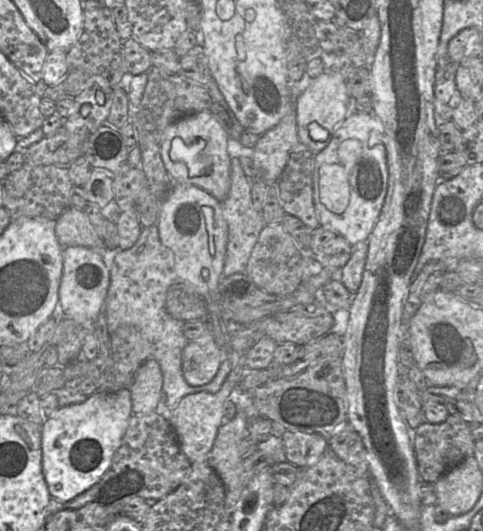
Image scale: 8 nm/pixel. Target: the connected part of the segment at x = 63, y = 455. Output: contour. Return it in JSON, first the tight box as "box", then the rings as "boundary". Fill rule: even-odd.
{"box":[40,388,132,501],"boundary":[[[122,388],[112,393],[95,392],[80,404],[59,407],[43,422],[40,427],[42,472],[51,498],[70,501],[101,479],[112,463],[132,415],[129,389]]]}

